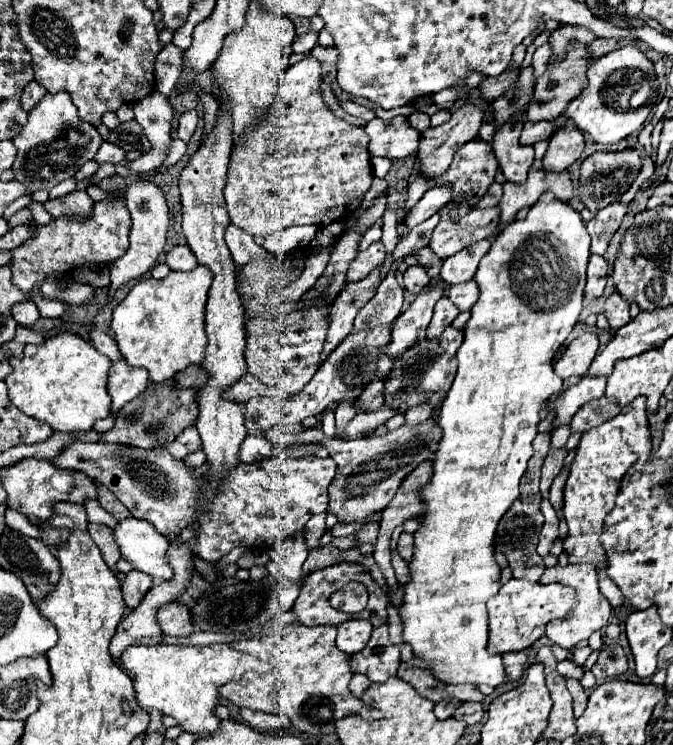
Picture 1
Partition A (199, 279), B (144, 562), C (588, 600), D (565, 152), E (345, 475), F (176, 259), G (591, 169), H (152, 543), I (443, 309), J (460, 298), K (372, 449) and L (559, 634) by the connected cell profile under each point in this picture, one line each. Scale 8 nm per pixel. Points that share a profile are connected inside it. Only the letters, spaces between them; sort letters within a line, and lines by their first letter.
A
B H
C L
D
E K
F
G
I
J

